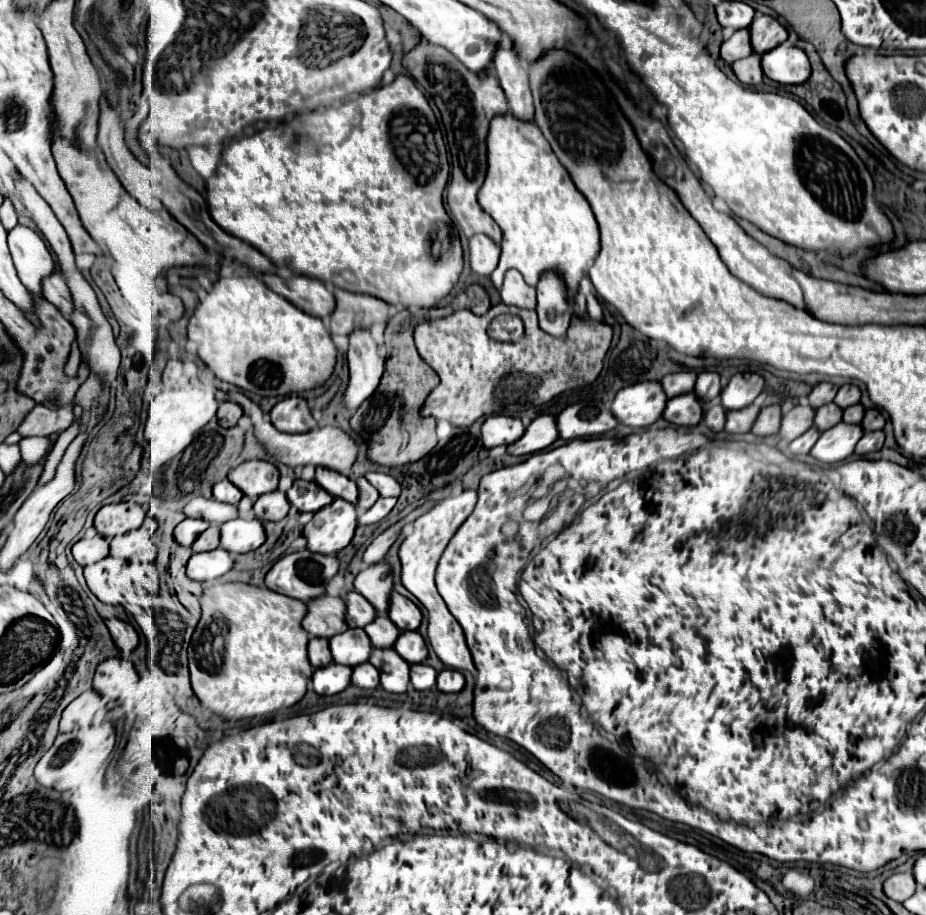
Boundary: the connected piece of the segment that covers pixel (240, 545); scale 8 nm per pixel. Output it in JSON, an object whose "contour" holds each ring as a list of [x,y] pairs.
{"contour":[[[236,518],[220,526],[220,548],[242,554],[256,550],[264,544],[264,528],[260,520],[244,520]]]}

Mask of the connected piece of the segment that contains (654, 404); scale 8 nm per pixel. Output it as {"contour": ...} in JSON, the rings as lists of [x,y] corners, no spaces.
{"contour":[[[638,382],[616,394],[612,414],[630,428],[646,428],[664,414],[666,400],[660,382]]]}

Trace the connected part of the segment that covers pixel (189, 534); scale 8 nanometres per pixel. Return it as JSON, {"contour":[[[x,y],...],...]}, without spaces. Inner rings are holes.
{"contour":[[[186,518],[182,520],[176,530],[174,530],[174,540],[182,546],[190,546],[210,524],[206,520],[194,520],[194,518]]]}

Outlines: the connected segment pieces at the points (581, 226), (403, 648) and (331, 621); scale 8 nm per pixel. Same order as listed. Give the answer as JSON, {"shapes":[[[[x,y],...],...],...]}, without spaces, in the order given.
{"shapes":[[[[512,114],[494,116],[488,126],[486,146],[488,146],[488,170],[486,170],[486,180],[478,192],[478,202],[496,220],[496,224],[502,230],[498,268],[490,276],[493,285],[500,290],[504,274],[510,268],[518,270],[524,276],[524,282],[530,286],[538,284],[538,278],[544,270],[558,270],[572,296],[578,290],[580,280],[584,278],[586,264],[594,260],[594,256],[600,250],[598,224],[588,200],[578,192],[566,168],[556,160],[556,154],[552,152],[548,140],[544,140],[534,120],[518,120]]],[[[408,630],[408,632],[402,632],[394,644],[394,650],[408,662],[408,664],[418,664],[418,662],[424,662],[426,656],[428,656],[428,648],[426,648],[426,642],[424,638],[420,636],[420,632],[414,632],[414,630]]],[[[318,596],[308,600],[308,614],[302,622],[310,636],[332,638],[344,632],[346,626],[346,604],[340,596]]]]}

